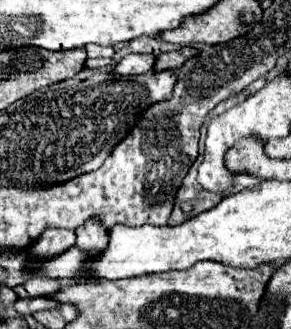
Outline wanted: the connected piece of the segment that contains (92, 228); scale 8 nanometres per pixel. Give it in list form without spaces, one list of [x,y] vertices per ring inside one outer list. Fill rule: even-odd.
[[[97,220],[85,222],[79,230],[75,230],[75,234],[77,234],[75,246],[83,248],[83,252],[101,252],[103,246],[107,246],[107,232]]]

